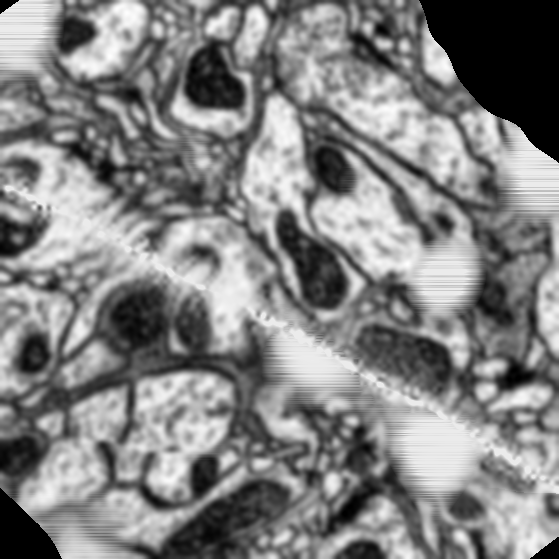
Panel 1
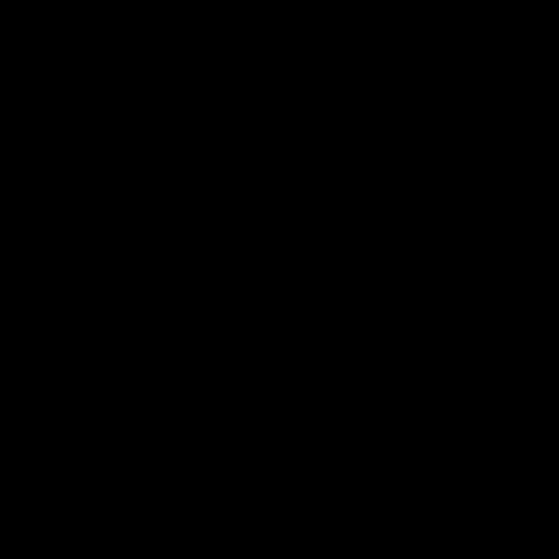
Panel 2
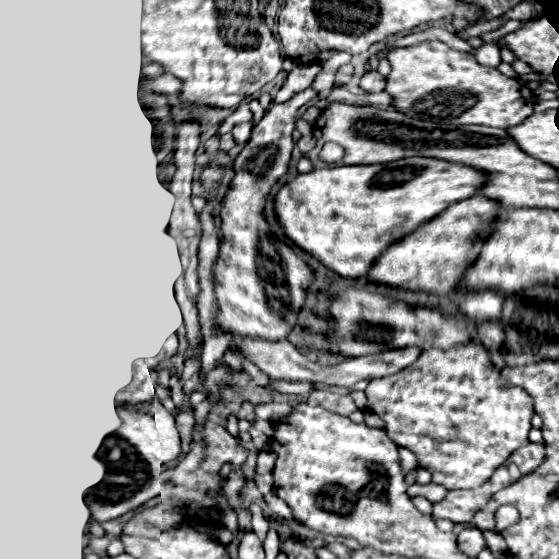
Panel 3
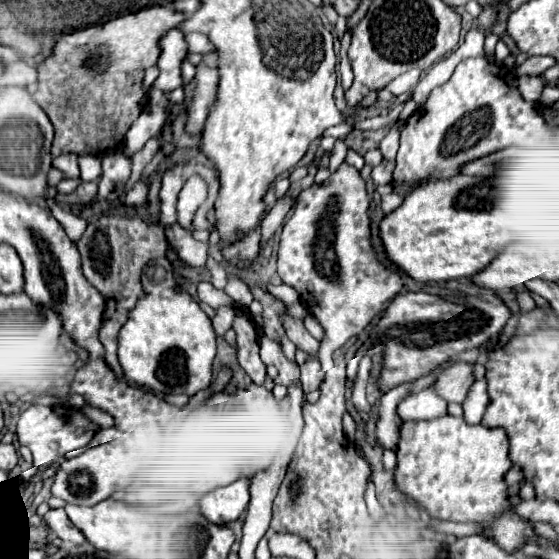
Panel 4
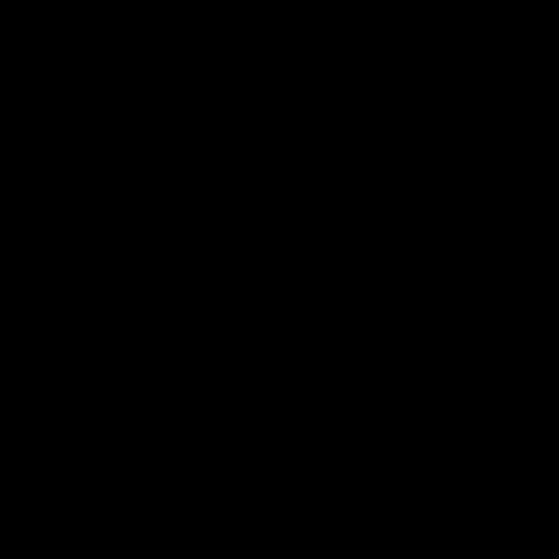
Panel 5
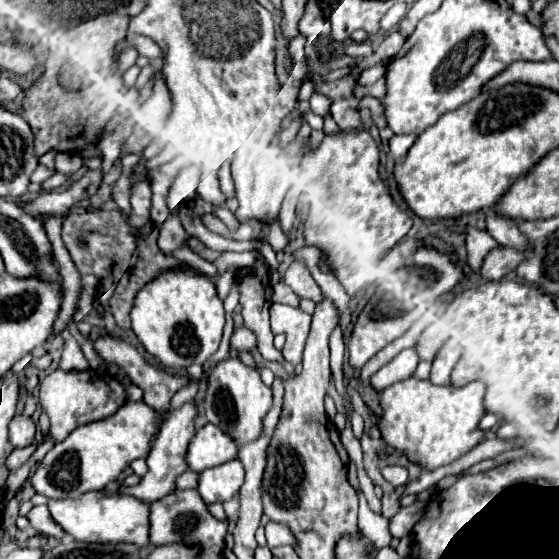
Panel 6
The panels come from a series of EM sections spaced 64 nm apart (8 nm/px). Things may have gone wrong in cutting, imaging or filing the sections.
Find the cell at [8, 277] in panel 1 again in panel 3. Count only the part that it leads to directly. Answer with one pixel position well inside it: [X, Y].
[409, 462]

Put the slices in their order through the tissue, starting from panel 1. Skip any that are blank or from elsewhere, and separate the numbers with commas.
1, 3, 4, 6

